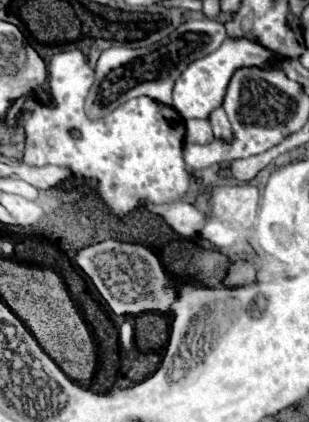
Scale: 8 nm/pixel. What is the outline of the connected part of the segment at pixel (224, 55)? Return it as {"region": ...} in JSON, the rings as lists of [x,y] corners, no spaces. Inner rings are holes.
{"region":[[[244,38],[242,40],[224,40],[224,44],[216,52],[200,58],[200,60],[194,60],[176,80],[176,84],[174,84],[174,108],[176,108],[176,112],[180,112],[180,116],[184,120],[208,118],[208,114],[222,104],[230,76],[238,68],[242,68],[242,66],[266,66],[268,62],[270,62],[270,52],[266,48],[262,48],[260,44],[244,40]]]}

